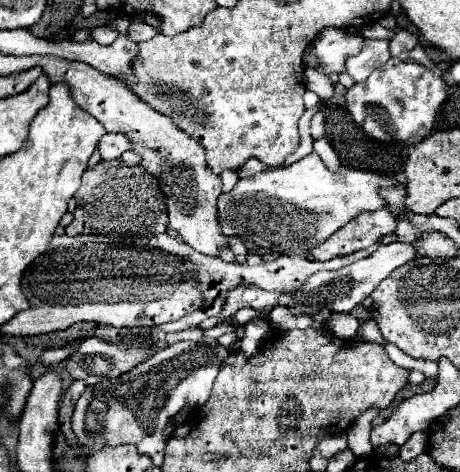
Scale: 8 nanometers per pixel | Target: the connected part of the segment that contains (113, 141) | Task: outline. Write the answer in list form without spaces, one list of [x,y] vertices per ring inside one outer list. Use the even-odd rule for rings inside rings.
[[[117,132],[117,134],[105,134],[99,140],[99,152],[103,160],[111,160],[111,158],[119,158],[123,152],[131,150],[131,142],[127,140],[125,134]]]

